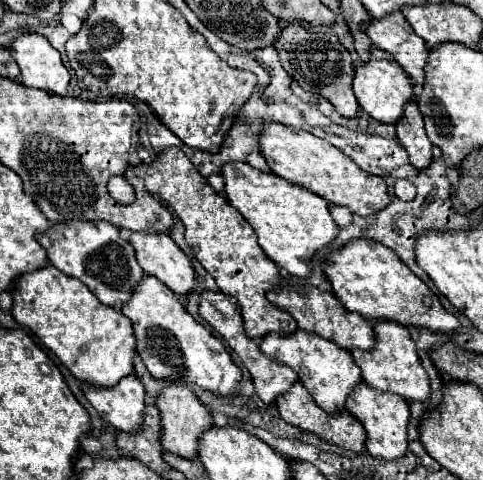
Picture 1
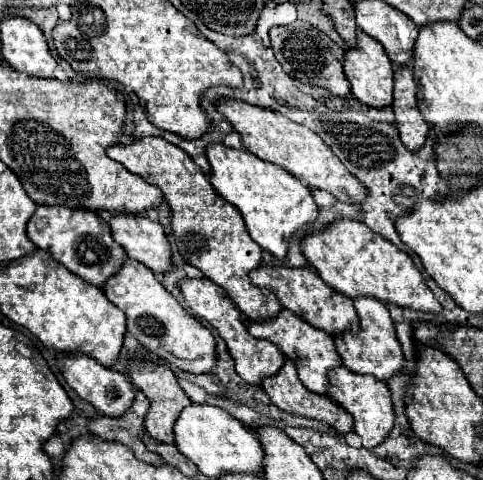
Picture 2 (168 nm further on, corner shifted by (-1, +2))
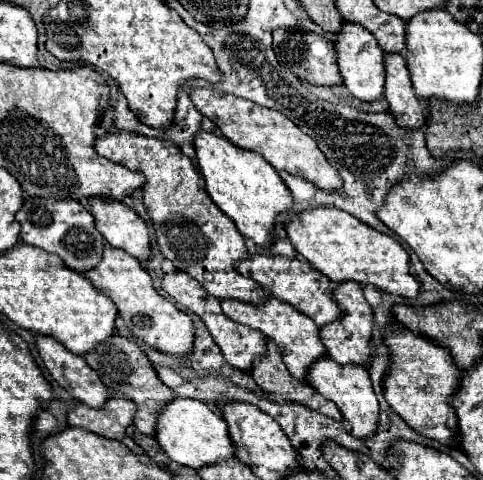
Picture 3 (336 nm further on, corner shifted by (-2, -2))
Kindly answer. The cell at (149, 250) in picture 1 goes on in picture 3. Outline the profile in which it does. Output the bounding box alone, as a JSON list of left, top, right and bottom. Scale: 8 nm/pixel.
[88,199,152,261]

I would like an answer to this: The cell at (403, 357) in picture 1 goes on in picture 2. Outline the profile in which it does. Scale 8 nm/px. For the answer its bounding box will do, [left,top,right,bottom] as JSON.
[335,297,405,381]

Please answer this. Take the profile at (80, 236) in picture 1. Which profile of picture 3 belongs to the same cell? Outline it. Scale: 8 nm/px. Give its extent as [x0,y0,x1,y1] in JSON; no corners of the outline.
[16,195,104,273]

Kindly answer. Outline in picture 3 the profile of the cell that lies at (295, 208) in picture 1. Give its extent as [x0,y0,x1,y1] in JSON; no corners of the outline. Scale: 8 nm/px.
[194,131,292,247]

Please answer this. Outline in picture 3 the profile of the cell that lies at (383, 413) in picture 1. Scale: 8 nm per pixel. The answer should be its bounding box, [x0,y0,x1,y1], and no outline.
[306,357,378,439]

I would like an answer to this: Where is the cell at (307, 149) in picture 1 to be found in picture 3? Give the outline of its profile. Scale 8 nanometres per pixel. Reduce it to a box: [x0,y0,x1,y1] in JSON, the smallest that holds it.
[190,89,342,191]

